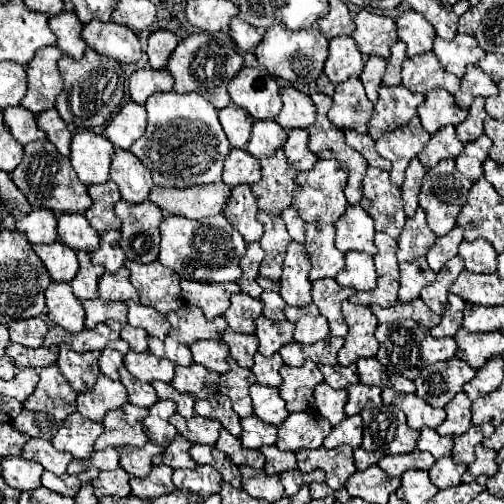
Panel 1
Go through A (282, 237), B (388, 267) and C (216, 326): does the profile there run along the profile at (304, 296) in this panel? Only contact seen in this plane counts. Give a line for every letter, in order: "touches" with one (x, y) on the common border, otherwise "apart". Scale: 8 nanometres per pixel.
A: touches (283, 260)
B: apart
C: apart

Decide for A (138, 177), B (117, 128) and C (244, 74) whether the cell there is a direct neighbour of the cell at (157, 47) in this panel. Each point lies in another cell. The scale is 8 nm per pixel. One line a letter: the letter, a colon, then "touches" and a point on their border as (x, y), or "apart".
A: apart
B: apart
C: apart

